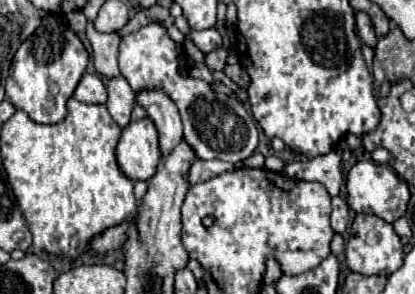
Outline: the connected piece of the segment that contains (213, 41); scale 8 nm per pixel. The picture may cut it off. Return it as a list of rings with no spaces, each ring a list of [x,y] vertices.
[[[204,29],[204,31],[190,31],[186,35],[188,41],[192,41],[202,53],[210,53],[222,45],[222,37],[216,29]]]

